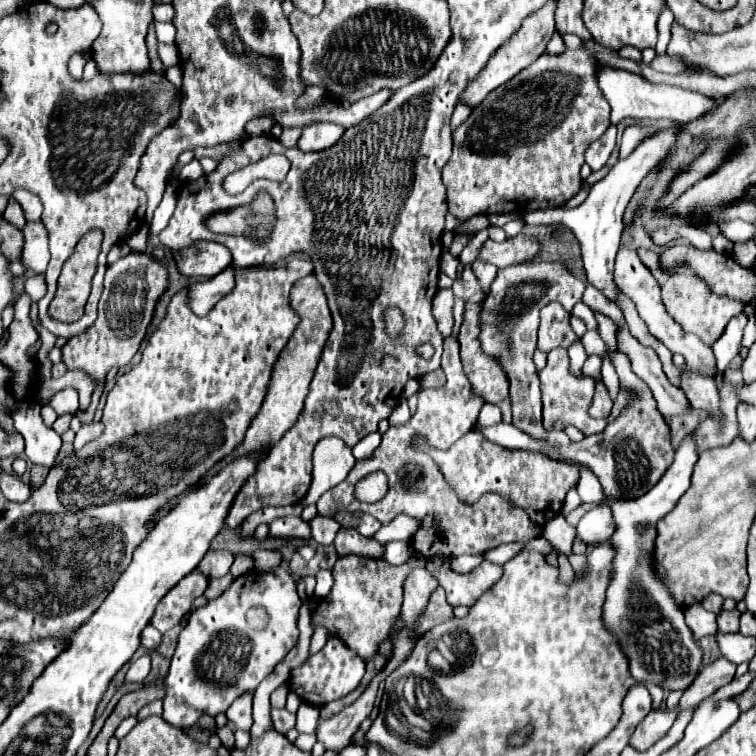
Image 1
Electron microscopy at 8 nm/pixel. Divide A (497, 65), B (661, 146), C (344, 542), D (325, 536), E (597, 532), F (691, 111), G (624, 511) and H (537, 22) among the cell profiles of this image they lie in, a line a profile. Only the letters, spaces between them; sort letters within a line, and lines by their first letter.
A H
B
C
D
E
F
G

